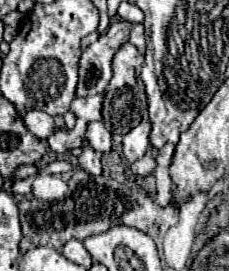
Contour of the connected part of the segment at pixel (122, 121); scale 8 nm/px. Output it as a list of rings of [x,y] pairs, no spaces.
[[[124,43],[120,47],[120,51],[114,55],[114,63],[112,63],[112,69],[114,69],[114,75],[110,79],[110,85],[106,87],[106,95],[104,95],[104,109],[102,109],[102,115],[104,115],[104,121],[106,125],[110,127],[112,133],[118,133],[118,135],[126,135],[130,129],[134,129],[148,105],[146,105],[146,95],[144,95],[144,85],[142,81],[138,79],[140,75],[140,67],[144,63],[144,55],[138,53],[138,49],[132,45],[132,43]]]

